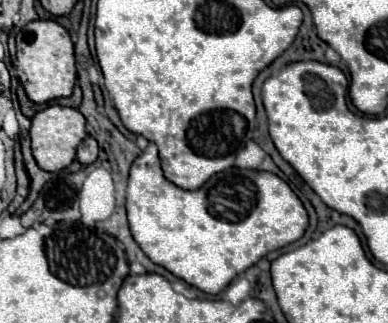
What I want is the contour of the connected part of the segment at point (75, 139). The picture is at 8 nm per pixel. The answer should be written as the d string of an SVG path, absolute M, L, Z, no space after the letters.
M52 104L52 106L40 110L32 118L32 128L30 128L32 154L38 162L38 166L46 172L58 172L58 170L68 168L72 164L72 160L76 158L76 148L84 140L84 136L86 136L84 116L76 108Z

